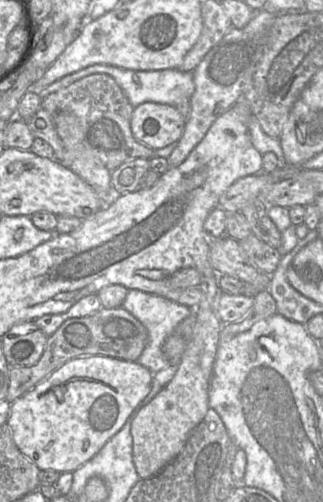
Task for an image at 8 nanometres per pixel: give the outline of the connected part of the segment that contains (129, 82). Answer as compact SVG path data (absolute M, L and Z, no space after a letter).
M94 64L62 77L42 89L38 95L43 100L49 94L65 88L87 75L96 73L103 73L111 76L123 90L128 101L134 108L144 102L155 102L175 106L184 99L190 99L195 90L192 72L182 72L178 69L141 71L120 68L113 65Z

